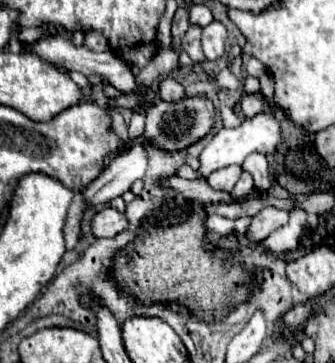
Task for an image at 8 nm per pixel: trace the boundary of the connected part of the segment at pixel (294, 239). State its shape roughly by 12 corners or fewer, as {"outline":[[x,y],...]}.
{"outline":[[292,210],[286,226],[260,242],[272,254],[298,246],[306,212]]}

